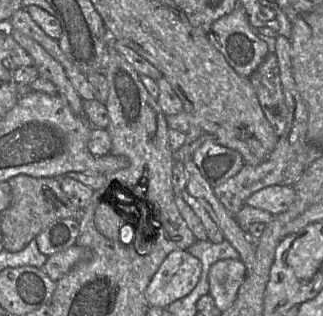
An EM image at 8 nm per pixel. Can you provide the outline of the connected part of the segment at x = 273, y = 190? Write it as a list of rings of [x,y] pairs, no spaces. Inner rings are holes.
[[[272,185],[250,195],[245,200],[245,205],[265,210],[275,216],[286,211],[294,198],[292,186]]]

